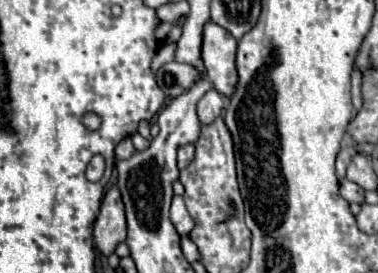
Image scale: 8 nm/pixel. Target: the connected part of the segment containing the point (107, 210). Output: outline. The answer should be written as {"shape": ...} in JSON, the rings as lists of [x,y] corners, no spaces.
{"shape":[[[111,186],[103,196],[103,204],[93,228],[93,240],[97,248],[105,256],[109,256],[115,252],[115,246],[125,240],[125,230],[127,226],[125,226],[125,210],[121,194],[117,186]]]}

